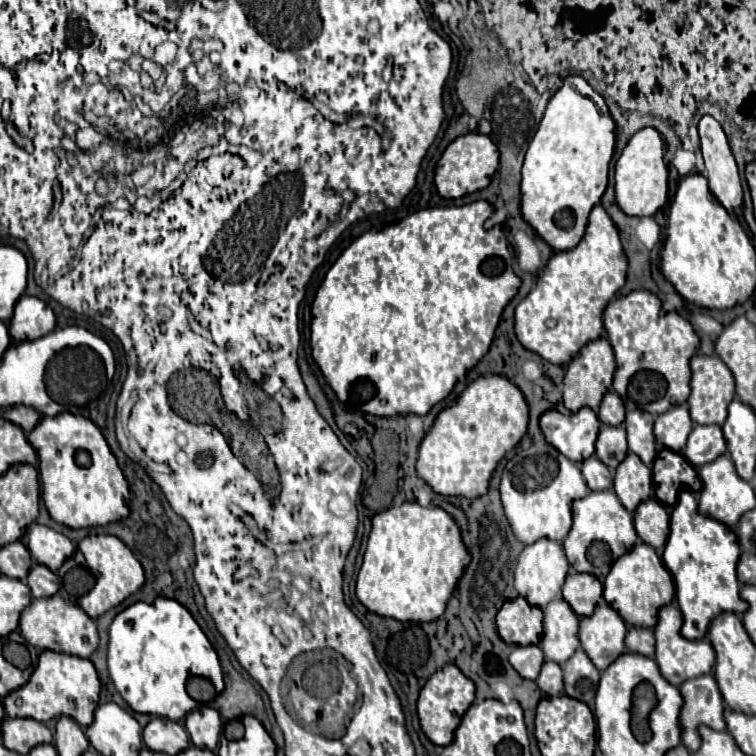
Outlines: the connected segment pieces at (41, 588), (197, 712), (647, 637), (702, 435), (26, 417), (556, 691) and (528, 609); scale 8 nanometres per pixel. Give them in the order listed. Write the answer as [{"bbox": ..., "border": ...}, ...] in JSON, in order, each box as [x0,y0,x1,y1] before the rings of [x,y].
[{"bbox":[27,564,59,598],"border":[[[33,564],[27,576],[27,584],[31,588],[33,598],[49,598],[55,596],[59,590],[59,578],[45,566]]]},{"bbox":[185,706,223,750],"border":[[[199,706],[185,716],[185,730],[195,746],[217,750],[223,722],[217,710],[211,710],[209,706]]]},{"bbox":[625,628,653,658],"border":[[[629,628],[629,634],[625,638],[625,644],[631,652],[637,652],[641,656],[653,658],[653,632],[645,628]]]},{"bbox":[685,426,727,468],"border":[[[695,426],[689,434],[687,446],[685,446],[685,458],[695,466],[701,468],[701,464],[709,464],[709,460],[715,460],[717,456],[727,452],[725,436],[721,432],[721,426]]]},{"bbox":[1,406,41,434],"border":[[[13,406],[13,408],[7,408],[7,410],[1,410],[1,414],[11,420],[13,424],[21,426],[25,434],[29,434],[39,422],[41,422],[41,414],[29,406]]]},{"bbox":[535,662,563,696],"border":[[[545,662],[541,668],[539,678],[535,680],[537,686],[543,690],[547,696],[559,696],[563,694],[563,672],[561,666],[555,662]]]},{"bbox":[497,598,543,646],"border":[[[515,598],[503,604],[497,614],[499,636],[513,646],[539,644],[543,634],[543,610],[531,606],[525,598]]]}]

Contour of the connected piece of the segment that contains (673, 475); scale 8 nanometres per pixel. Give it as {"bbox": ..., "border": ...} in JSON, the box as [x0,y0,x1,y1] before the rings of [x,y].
{"bbox":[653,450,701,506],"border":[[[661,450],[653,466],[655,496],[665,504],[673,506],[681,492],[699,492],[701,480],[697,470],[677,452]]]}

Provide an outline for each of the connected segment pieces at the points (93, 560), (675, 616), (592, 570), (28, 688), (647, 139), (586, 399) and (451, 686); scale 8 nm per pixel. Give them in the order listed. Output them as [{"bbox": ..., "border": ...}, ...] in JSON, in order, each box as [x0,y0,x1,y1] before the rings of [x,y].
[{"bbox":[77,536,145,620],"border":[[[87,536],[77,544],[77,550],[83,554],[85,558],[85,566],[87,570],[95,576],[95,586],[91,592],[87,592],[85,596],[79,598],[79,606],[95,620],[101,614],[105,614],[107,610],[115,608],[117,604],[121,604],[125,598],[129,598],[131,594],[135,594],[143,584],[145,584],[145,572],[143,566],[139,564],[139,560],[133,556],[133,552],[115,536]]]},{"bbox":[655,602,713,686],"border":[[[671,602],[669,606],[659,610],[659,622],[655,626],[655,640],[657,640],[657,666],[665,680],[673,686],[681,686],[685,680],[701,674],[713,672],[713,646],[707,638],[701,640],[685,640],[681,636],[681,610],[677,608],[677,602]]]},{"bbox":[563,490,639,582],"border":[[[613,490],[589,492],[585,498],[573,502],[573,526],[563,540],[563,548],[571,568],[577,572],[591,574],[603,582],[611,570],[611,564],[625,556],[625,552],[629,552],[637,540],[639,536],[633,528],[633,516],[621,508],[621,502]]]},{"bbox":[3,652,101,726],"border":[[[43,652],[39,656],[39,664],[25,686],[11,692],[3,698],[3,706],[7,716],[11,718],[33,718],[37,722],[47,722],[57,716],[71,716],[81,726],[89,726],[93,722],[93,712],[99,704],[101,680],[91,660],[57,654],[57,652]]]},{"bbox":[615,128,669,216],"border":[[[643,128],[625,146],[615,164],[615,198],[627,216],[655,216],[669,198],[669,170],[663,160],[665,144],[655,128]]]},{"bbox":[563,336,617,412],"border":[[[601,336],[593,342],[589,342],[585,348],[581,348],[581,354],[567,364],[565,388],[563,388],[565,408],[571,412],[579,412],[581,408],[593,408],[593,412],[597,412],[605,392],[611,390],[615,368],[617,368],[617,364],[615,364],[615,356],[613,356],[613,346],[609,344],[607,336]]]},{"bbox":[417,664,475,746],"border":[[[447,664],[445,668],[437,670],[427,684],[421,688],[419,694],[419,702],[417,702],[417,712],[419,712],[419,722],[423,732],[427,734],[427,738],[435,744],[435,746],[449,746],[453,742],[455,730],[459,728],[465,712],[469,710],[469,706],[475,700],[475,684],[455,666],[455,664]]]}]

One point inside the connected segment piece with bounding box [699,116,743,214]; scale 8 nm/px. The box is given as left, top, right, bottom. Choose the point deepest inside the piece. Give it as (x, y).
(722, 173)

